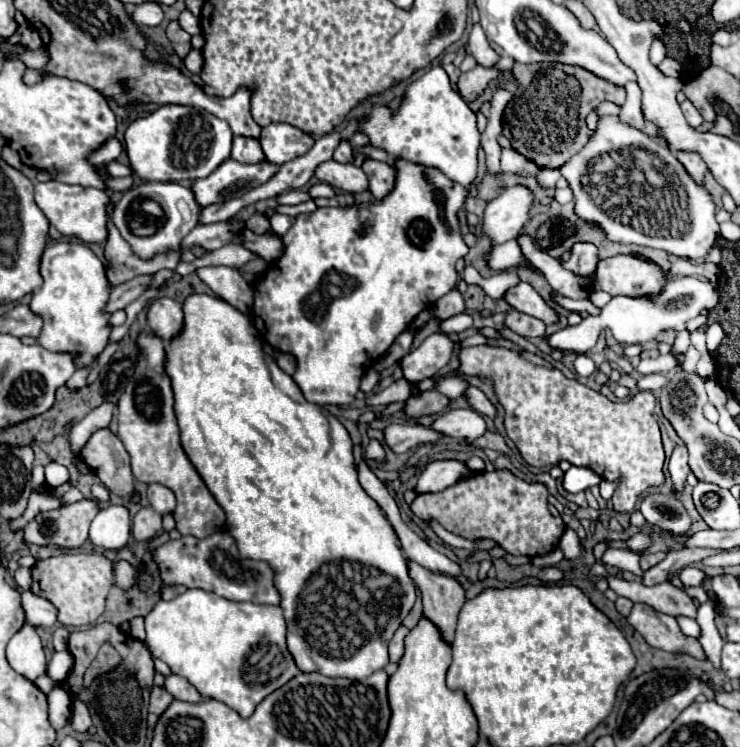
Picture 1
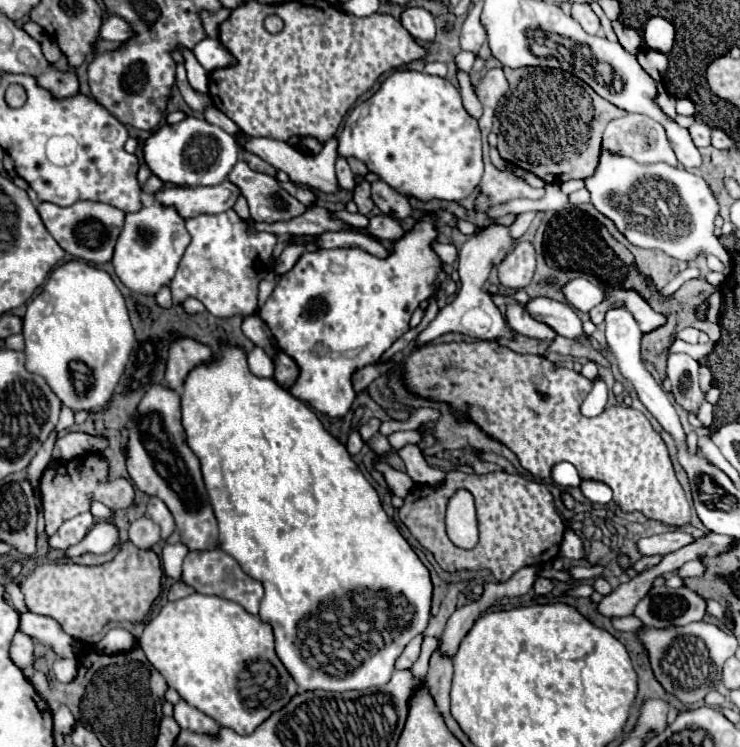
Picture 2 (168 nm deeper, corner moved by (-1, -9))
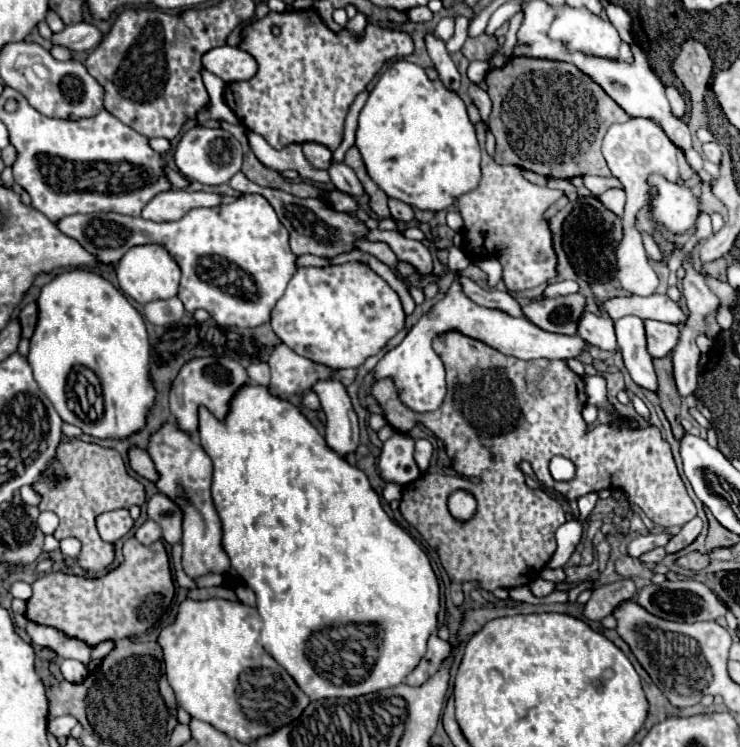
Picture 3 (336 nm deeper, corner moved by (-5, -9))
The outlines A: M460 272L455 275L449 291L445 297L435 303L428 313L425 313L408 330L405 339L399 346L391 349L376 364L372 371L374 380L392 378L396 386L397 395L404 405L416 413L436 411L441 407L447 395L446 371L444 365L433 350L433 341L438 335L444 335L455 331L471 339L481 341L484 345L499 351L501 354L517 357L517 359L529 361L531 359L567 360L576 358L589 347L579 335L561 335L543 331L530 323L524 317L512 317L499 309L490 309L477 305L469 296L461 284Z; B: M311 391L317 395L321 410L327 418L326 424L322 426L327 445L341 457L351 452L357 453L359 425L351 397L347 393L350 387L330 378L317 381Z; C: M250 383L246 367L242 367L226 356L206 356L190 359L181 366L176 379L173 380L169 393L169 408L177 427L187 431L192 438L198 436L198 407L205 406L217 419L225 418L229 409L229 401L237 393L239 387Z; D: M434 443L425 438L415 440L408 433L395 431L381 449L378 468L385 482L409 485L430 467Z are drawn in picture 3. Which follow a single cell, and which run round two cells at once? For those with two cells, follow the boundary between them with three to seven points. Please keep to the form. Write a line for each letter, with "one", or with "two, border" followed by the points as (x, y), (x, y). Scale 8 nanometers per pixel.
A: one
B: one
C: one
D: two, border (415, 440), (413, 443), (413, 457), (420, 473)

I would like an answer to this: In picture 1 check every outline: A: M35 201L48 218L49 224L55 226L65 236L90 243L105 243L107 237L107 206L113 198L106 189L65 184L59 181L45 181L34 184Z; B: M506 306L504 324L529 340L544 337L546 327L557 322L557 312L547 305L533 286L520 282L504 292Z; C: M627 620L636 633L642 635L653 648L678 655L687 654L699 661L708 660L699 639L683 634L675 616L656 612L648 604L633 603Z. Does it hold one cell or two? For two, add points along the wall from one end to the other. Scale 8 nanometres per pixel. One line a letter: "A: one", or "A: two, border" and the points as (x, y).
A: one
B: two, border (508, 307), (514, 307), (524, 313), (528, 313), (547, 324)
C: one

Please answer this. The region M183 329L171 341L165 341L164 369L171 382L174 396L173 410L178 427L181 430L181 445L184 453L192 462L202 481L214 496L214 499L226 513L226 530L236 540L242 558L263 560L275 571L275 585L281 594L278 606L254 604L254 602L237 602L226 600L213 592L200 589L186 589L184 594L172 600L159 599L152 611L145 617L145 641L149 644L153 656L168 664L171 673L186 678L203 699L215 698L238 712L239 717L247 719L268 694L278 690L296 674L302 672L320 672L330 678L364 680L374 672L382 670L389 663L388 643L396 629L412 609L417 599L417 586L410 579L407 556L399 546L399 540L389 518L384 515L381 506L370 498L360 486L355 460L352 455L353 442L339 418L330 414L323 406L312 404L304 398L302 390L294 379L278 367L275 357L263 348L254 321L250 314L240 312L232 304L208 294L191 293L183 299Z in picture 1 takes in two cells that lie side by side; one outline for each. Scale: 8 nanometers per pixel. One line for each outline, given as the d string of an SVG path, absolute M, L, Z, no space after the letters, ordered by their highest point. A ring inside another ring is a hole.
M191 293L183 299L182 311L183 329L171 338L171 341L165 341L164 361L164 369L170 379L174 396L173 410L181 430L182 449L216 502L224 509L226 530L236 540L242 558L263 560L274 569L276 589L281 594L279 606L282 608L287 624L288 651L292 654L299 670L320 672L330 678L364 680L389 663L389 639L392 639L396 629L401 626L404 617L412 609L418 591L415 582L410 579L407 556L399 546L394 527L384 515L381 506L360 486L350 435L334 414L330 414L323 406L308 402L292 376L278 367L275 357L264 350L263 340L250 314L240 312L219 296L197 293Z
M186 589L184 594L169 601L160 598L145 617L145 641L153 656L166 662L171 673L186 678L203 699L215 698L224 702L242 719L251 716L256 705L268 694L280 689L301 671L288 651L287 624L279 605L226 600L200 589Z

